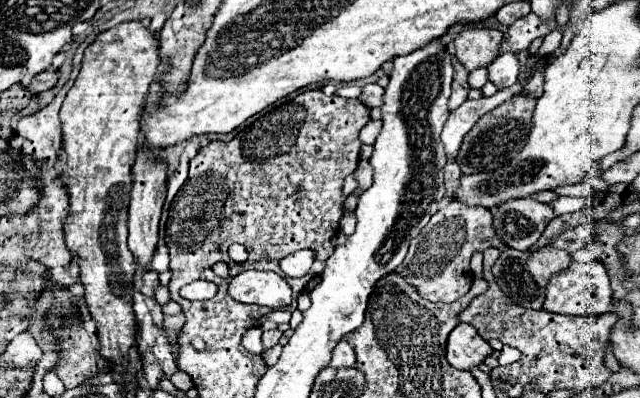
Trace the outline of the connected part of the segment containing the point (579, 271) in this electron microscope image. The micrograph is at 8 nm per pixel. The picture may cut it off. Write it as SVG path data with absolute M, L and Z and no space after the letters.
M571 263L567 271L559 271L549 279L543 309L563 315L603 315L611 309L611 301L613 291L603 263Z

